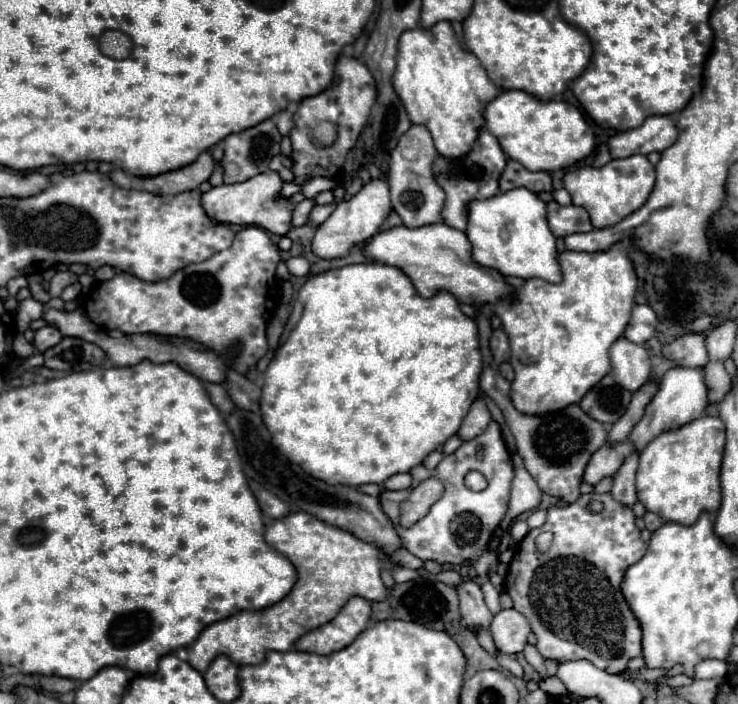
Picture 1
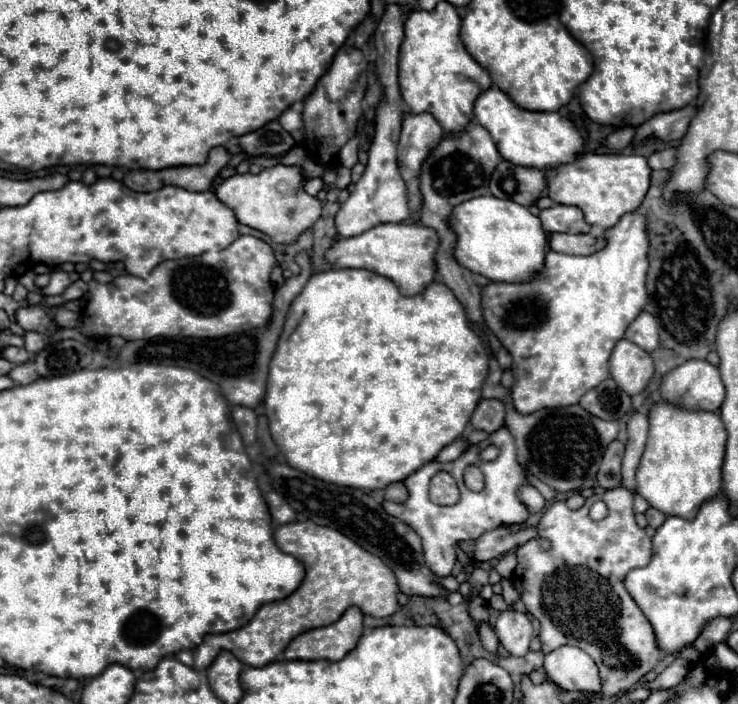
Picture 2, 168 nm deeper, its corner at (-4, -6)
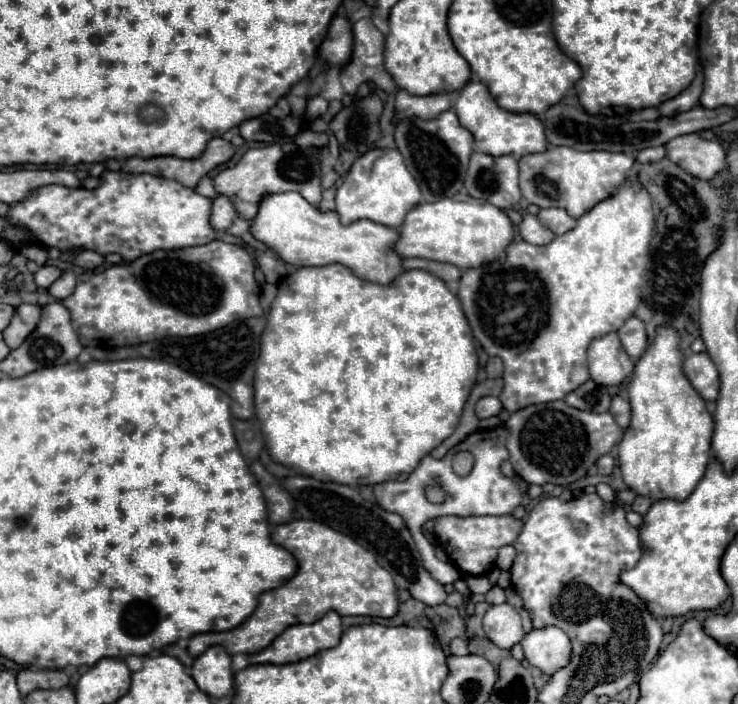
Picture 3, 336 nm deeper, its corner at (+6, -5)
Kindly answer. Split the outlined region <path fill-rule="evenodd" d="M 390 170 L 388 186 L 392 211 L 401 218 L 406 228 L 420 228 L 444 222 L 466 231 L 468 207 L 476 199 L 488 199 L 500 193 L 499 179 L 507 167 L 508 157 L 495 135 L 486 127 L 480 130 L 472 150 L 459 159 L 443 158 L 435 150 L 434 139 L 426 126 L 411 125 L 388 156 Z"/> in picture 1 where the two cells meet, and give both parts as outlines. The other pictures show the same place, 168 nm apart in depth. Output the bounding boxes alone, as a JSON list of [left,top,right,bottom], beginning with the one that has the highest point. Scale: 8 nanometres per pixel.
[[388,125,444,228],[432,127,508,231]]

